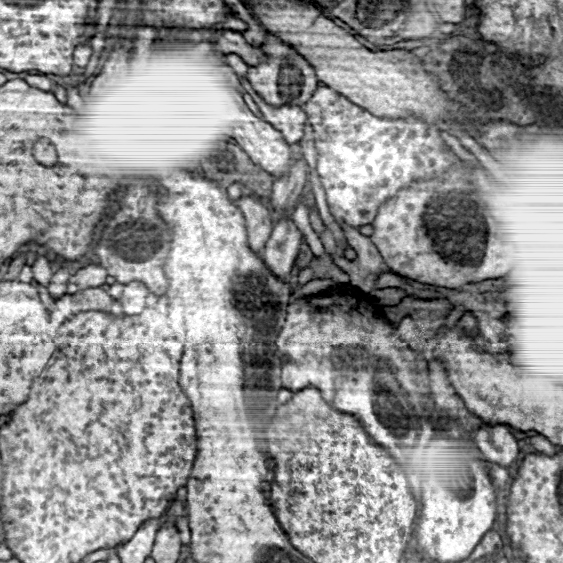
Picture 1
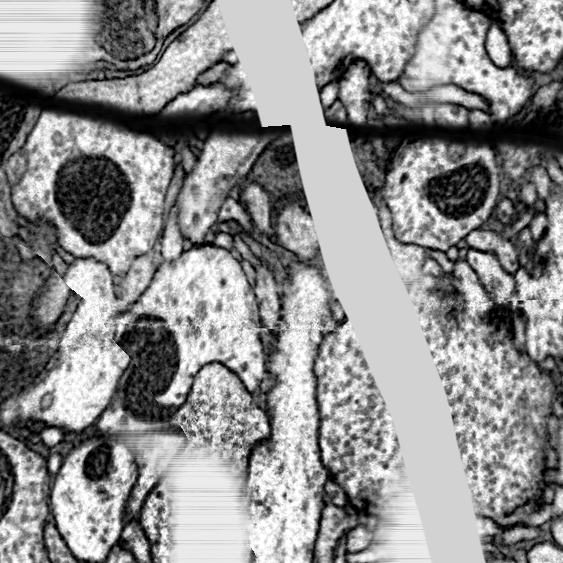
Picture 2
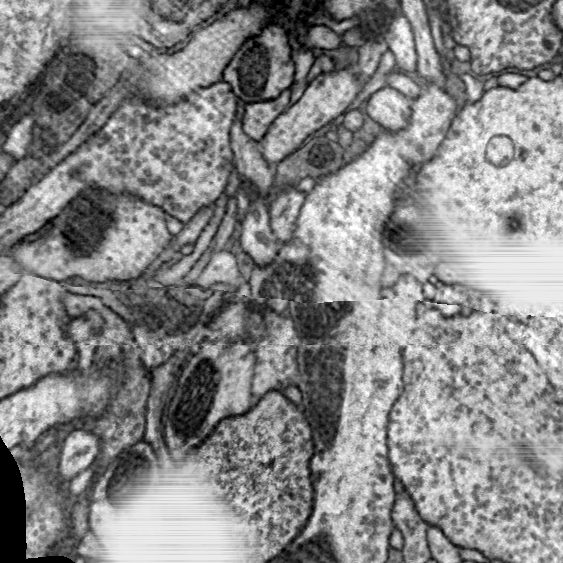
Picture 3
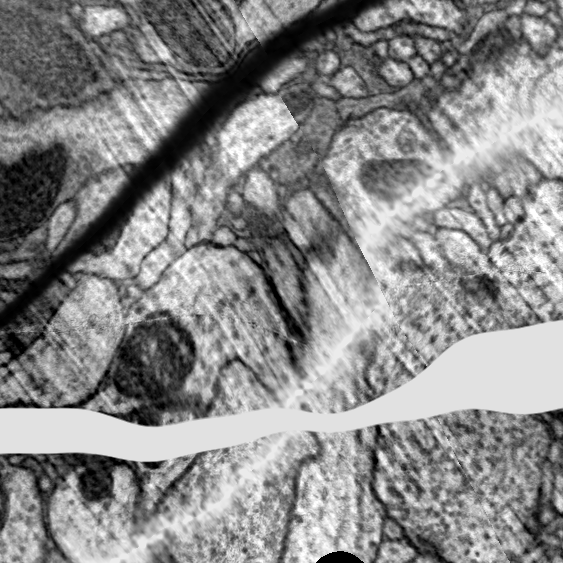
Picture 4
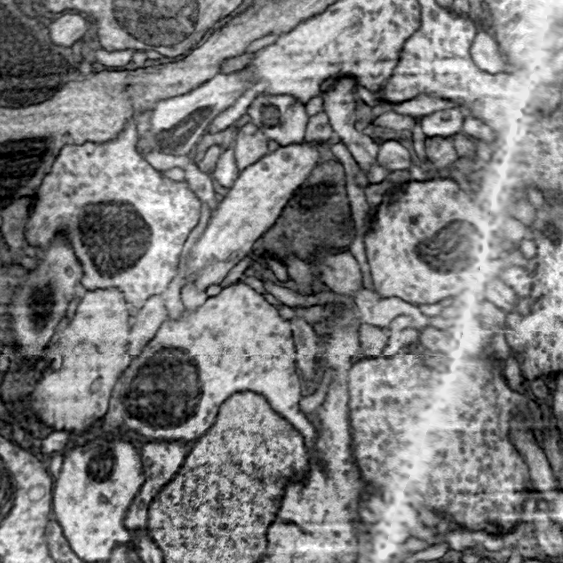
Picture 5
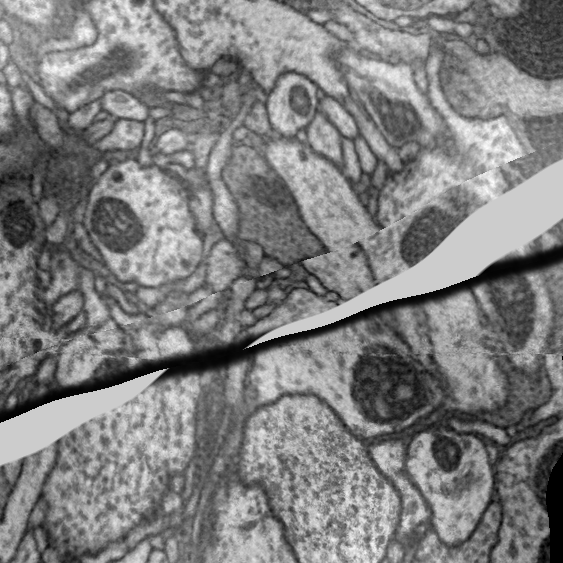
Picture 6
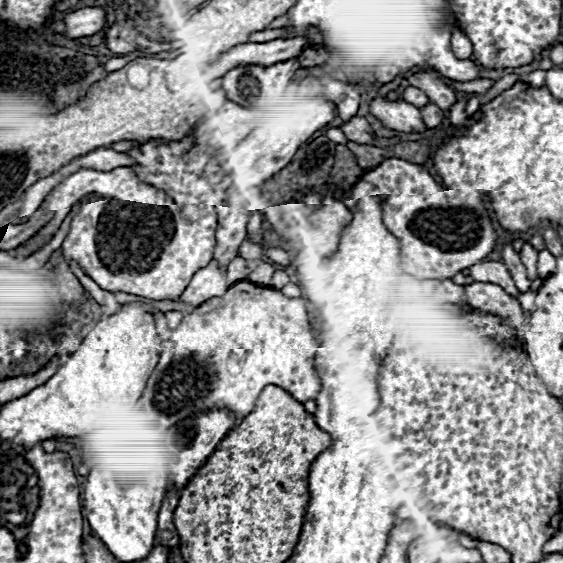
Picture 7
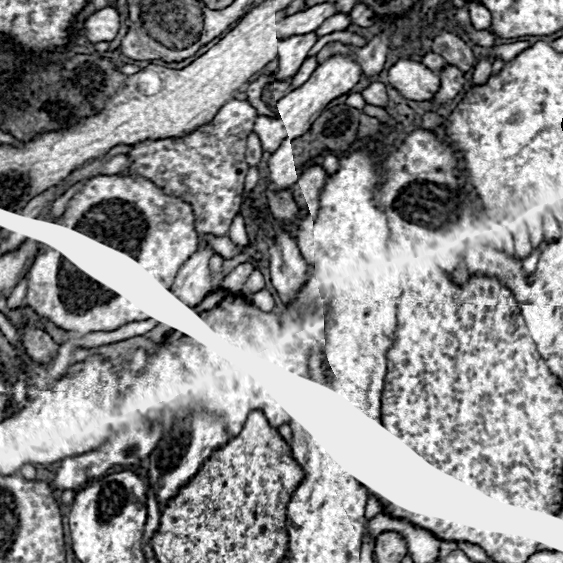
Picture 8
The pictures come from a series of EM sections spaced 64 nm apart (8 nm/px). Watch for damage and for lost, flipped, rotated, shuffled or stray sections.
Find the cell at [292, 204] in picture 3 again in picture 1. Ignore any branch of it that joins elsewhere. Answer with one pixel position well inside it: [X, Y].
[257, 221]

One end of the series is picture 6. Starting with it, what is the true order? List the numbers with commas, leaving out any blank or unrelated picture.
6, 5, 2, 4, 7, 8, 1, 3

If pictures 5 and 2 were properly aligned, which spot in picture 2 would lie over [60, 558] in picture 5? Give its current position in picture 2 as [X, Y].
[54, 555]

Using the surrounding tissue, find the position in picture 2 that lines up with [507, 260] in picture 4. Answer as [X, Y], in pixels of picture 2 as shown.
[533, 285]

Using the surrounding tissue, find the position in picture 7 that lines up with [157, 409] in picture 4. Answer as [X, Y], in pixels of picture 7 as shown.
[190, 427]

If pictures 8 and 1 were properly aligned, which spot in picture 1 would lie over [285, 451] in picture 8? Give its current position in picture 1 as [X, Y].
[279, 414]

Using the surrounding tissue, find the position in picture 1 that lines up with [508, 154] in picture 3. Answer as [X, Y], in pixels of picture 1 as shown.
[35, 156]

